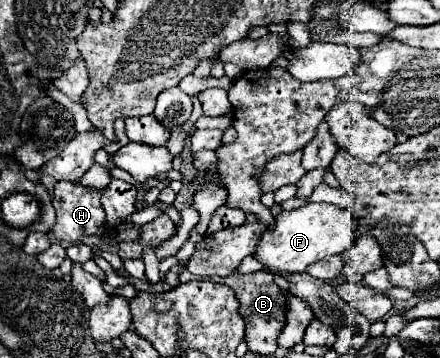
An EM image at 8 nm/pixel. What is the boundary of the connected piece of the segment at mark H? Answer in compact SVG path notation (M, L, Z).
M57 182L53 206L57 210L57 224L53 228L53 238L57 242L79 244L83 236L95 236L105 226L105 210L101 204L101 196L105 190L87 190L81 182Z

